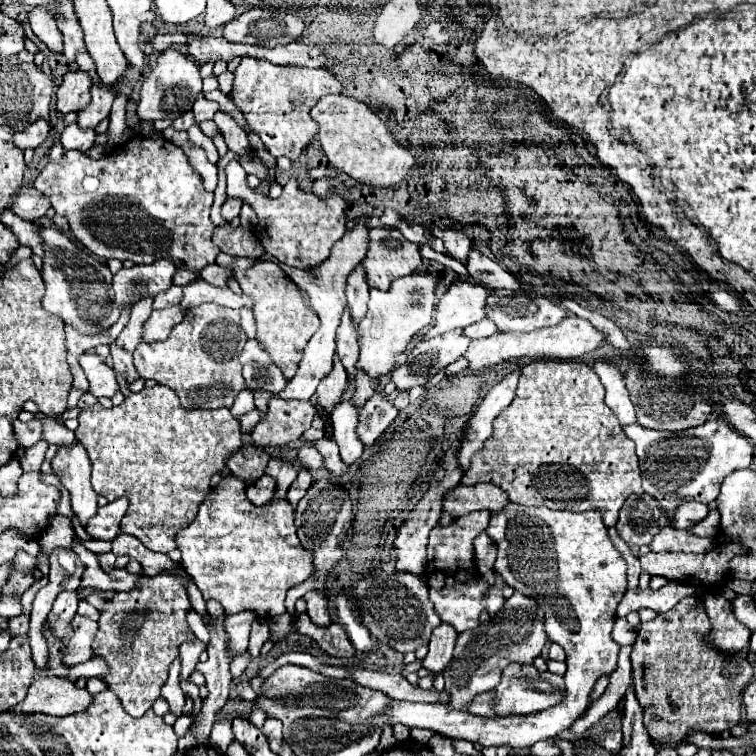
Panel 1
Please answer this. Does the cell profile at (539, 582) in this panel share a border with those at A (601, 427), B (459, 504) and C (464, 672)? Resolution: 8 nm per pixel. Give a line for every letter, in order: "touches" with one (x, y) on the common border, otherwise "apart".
A: touches (563, 510)
B: touches (501, 509)
C: touches (540, 607)

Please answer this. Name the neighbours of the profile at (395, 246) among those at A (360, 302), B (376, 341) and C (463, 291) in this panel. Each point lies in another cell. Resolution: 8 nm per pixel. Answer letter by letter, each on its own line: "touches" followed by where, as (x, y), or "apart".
A: touches (366, 275)
B: touches (393, 280)
C: apart

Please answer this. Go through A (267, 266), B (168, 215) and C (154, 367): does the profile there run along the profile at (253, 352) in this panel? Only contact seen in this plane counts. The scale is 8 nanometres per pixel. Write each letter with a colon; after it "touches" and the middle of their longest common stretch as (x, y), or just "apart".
A: touches (272, 358)
B: apart
C: touches (241, 368)

